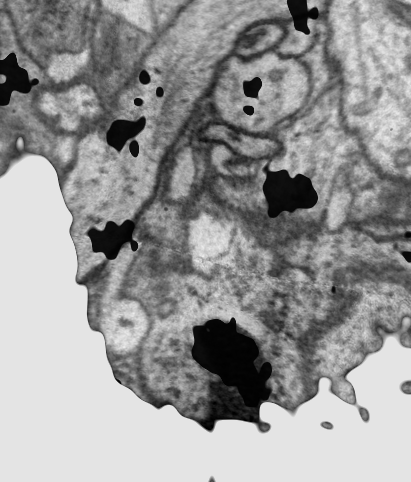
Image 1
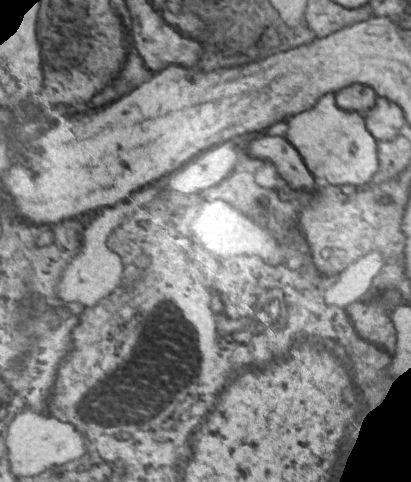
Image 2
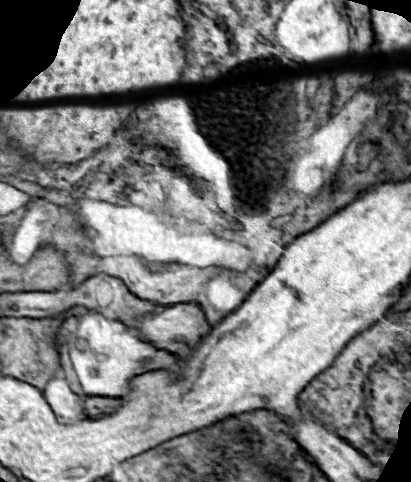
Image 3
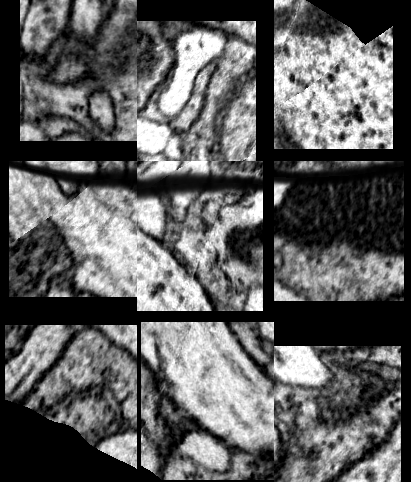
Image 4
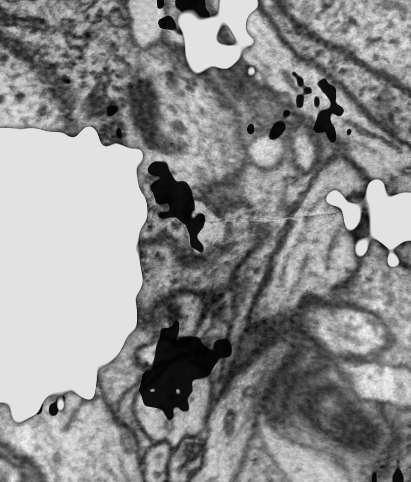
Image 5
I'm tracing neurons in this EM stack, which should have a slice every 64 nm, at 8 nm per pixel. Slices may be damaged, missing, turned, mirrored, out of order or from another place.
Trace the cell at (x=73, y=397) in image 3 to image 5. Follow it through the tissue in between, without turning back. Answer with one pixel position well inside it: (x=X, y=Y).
(x=155, y=462)

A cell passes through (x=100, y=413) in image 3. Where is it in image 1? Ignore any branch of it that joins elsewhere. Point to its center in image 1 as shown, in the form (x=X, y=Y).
(x=264, y=35)

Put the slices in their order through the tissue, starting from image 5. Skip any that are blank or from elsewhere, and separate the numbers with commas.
5, 1, 2, 4, 3

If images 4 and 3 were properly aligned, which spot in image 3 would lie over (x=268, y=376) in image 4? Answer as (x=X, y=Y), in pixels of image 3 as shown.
(x=351, y=204)

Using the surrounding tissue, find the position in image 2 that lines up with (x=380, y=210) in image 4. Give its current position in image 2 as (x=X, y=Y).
(x=125, y=386)

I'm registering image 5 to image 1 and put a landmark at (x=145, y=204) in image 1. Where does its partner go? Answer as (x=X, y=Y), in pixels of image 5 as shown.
(x=274, y=251)

